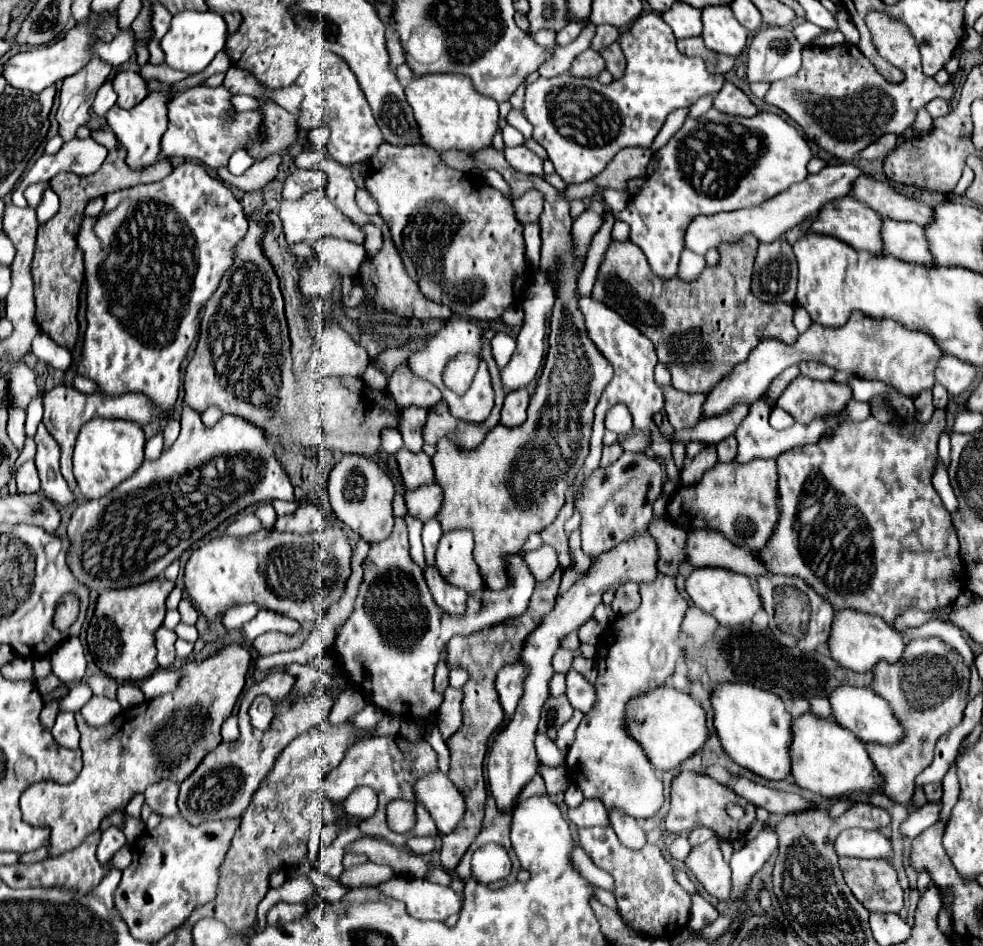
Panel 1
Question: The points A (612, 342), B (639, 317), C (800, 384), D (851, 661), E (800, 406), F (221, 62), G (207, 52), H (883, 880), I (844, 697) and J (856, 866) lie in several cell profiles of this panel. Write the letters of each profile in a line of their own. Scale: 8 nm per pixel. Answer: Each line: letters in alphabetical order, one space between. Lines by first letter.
A
B
C E
D
F
G
H J
I

